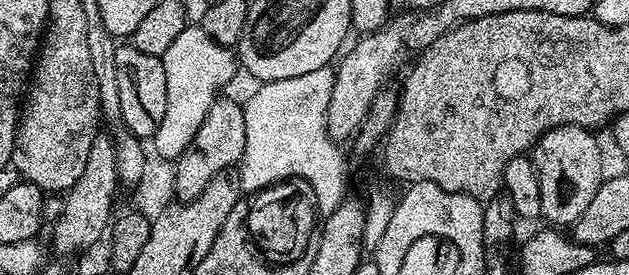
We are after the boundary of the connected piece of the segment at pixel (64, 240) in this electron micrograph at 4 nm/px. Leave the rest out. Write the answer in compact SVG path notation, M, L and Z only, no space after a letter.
M97 133L94 145L90 145L90 157L86 157L86 169L82 177L63 196L64 208L52 227L52 247L60 255L76 255L87 247L92 247L100 238L105 238L114 218L112 198L120 180L118 173L118 153L115 138L110 134Z

